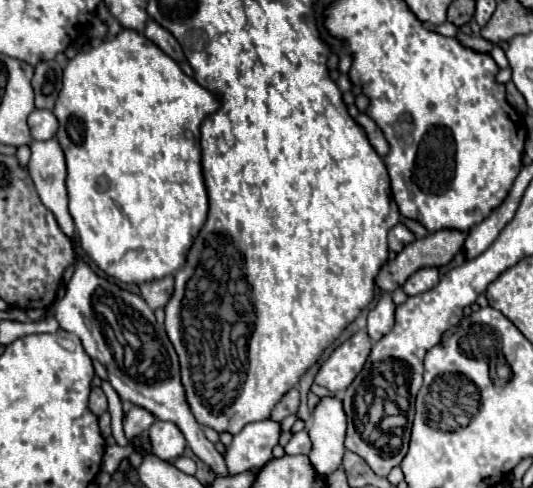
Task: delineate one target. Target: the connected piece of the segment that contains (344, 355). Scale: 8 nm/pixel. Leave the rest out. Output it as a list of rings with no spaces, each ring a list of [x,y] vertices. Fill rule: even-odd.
[[[359,330],[349,340],[345,340],[321,366],[319,374],[315,376],[315,384],[331,390],[343,392],[361,372],[369,352],[371,352],[371,338],[365,330]]]

